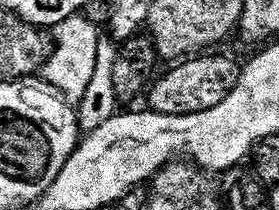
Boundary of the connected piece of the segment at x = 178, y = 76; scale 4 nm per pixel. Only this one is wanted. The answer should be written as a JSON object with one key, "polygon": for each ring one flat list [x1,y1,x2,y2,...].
{"polygon":[[202,53,192,58,179,62,174,69,159,77,151,84,146,95,149,110,158,114,197,114,198,111,210,110,222,103,222,99,230,93,240,78,241,64,226,55,214,55,215,53]]}

